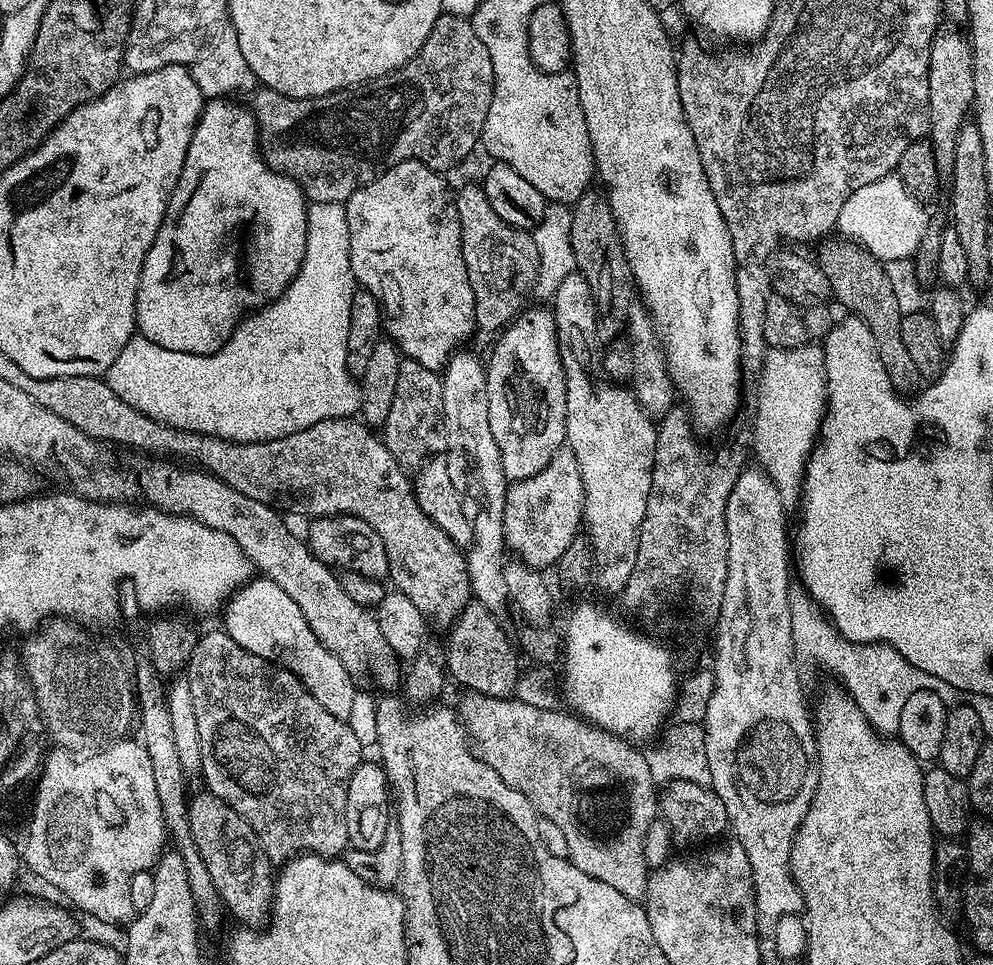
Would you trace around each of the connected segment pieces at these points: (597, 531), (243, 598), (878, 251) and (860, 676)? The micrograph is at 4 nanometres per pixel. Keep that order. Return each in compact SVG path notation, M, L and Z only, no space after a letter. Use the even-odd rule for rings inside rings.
M573 270L558 285L558 290L550 300L550 311L554 318L556 327L556 345L560 361L564 367L564 386L566 388L566 418L564 419L564 434L567 447L572 449L574 458L578 462L578 470L582 478L582 490L584 491L584 518L583 527L586 529L589 544L592 545L592 563L594 565L594 585L600 592L605 592L608 596L619 597L624 591L626 582L630 582L630 574L634 574L634 561L638 559L638 534L642 526L642 518L646 514L646 502L650 494L650 478L652 477L652 467L654 466L654 446L656 445L657 425L653 423L647 412L643 412L636 396L627 387L605 378L598 368L598 352L592 349L592 344L596 340L596 303L590 294L590 282L581 272Z
M253 578L243 588L237 588L232 593L223 612L223 631L234 638L234 642L238 642L242 650L250 650L250 654L258 654L264 660L271 660L281 668L293 672L306 686L306 690L310 690L310 694L318 698L319 704L325 710L330 710L330 714L334 714L334 718L348 720L351 717L352 707L356 704L356 688L352 685L355 684L354 677L346 670L346 666L342 666L342 662L338 662L338 658L334 658L334 654L330 654L330 650L326 650L326 646L322 646L322 642L318 642L314 630L310 630L306 618L302 618L298 602L294 602L294 598L290 598L290 594L282 590L282 586L267 578Z
M889 174L866 186L858 186L858 190L854 190L854 194L850 194L850 198L846 198L836 219L836 228L845 241L859 244L881 262L904 260L907 256L909 259L915 257L918 246L922 242L922 234L928 227L928 221L924 218L924 208L920 204L923 203L913 196L911 190L900 181L899 175Z
M792 582L788 585L788 601L790 602L790 630L794 638L796 655L801 661L809 660L820 668L829 668L837 676L839 683L866 714L873 728L881 734L898 733L898 722L902 718L902 705L906 698L918 690L930 690L938 694L945 702L957 699L954 686L942 682L942 678L934 678L934 674L926 674L926 670L918 670L918 666L910 666L898 650L889 644L855 644L845 640L837 632L832 621L824 615L819 604L808 595L803 583Z

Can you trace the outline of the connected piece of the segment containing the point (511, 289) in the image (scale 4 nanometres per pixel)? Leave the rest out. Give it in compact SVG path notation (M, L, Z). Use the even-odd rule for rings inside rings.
M479 183L466 185L460 193L455 193L454 199L460 223L462 258L470 290L474 290L476 328L496 334L520 315L525 307L524 299L529 299L538 274L537 247L531 231L510 226L494 214Z

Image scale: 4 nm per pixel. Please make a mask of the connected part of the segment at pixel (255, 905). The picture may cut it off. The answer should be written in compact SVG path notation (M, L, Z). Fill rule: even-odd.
M201 790L189 799L188 818L194 846L198 846L198 854L202 854L206 870L210 870L210 879L214 881L214 890L218 890L221 905L234 919L240 920L236 922L241 925L263 925L269 919L272 906L274 864L256 843L252 827L236 809L207 790Z

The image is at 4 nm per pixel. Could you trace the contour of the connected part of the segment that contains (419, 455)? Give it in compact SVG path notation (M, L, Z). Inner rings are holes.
M407 358L398 366L398 386L394 386L394 403L382 425L384 445L394 454L401 466L420 466L429 458L449 447L448 431L444 429L444 413L440 411L441 377L426 366ZM445 448L445 449L444 449Z

